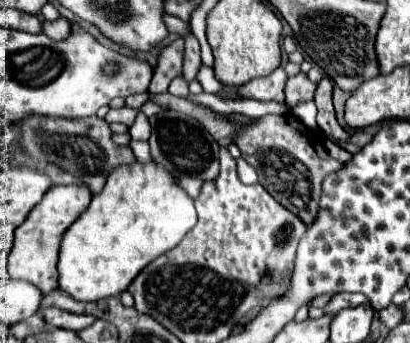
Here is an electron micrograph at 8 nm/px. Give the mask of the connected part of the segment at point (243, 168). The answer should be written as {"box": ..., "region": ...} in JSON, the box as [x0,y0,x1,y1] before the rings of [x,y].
{"box":[238,159,258,184],"region":[[[238,159],[238,175],[245,184],[253,184],[258,181],[258,175],[244,159]]]}

